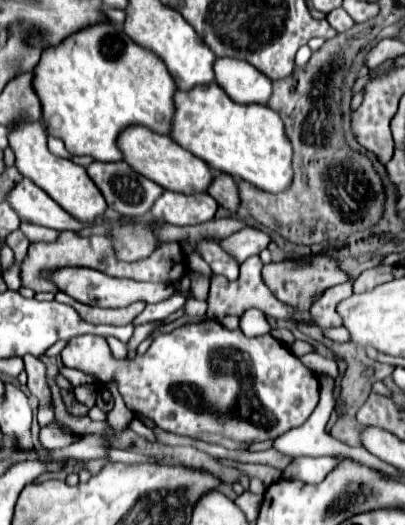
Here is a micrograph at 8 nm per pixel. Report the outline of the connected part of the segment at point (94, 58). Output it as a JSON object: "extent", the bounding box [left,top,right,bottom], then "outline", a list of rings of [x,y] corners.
{"extent":[34,24,176,162],"outline":[[[94,24],[86,32],[74,32],[70,40],[62,40],[58,48],[46,48],[38,68],[34,68],[34,90],[42,100],[42,120],[50,136],[60,138],[70,154],[86,154],[100,162],[118,162],[122,154],[116,146],[118,134],[130,124],[142,124],[152,132],[168,134],[174,116],[174,90],[176,84],[166,66],[154,52],[134,44],[114,24]]]}

